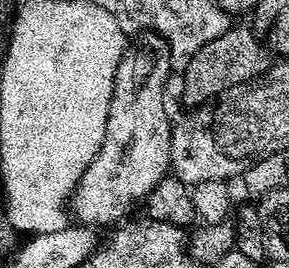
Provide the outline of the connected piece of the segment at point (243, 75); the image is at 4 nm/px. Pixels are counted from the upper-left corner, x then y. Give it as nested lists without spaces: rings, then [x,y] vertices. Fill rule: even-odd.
[[[233,25],[225,34],[218,36],[218,40],[210,40],[206,48],[198,48],[194,56],[183,67],[184,74],[184,102],[186,107],[195,108],[204,103],[213,101],[221,94],[236,86],[243,86],[263,78],[264,73],[270,68],[270,51],[264,45],[261,35],[255,29]]]

